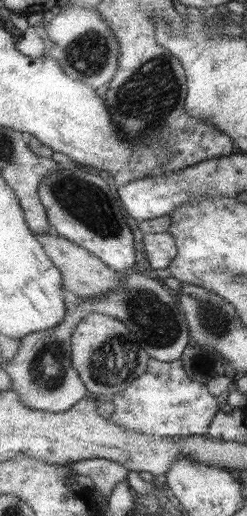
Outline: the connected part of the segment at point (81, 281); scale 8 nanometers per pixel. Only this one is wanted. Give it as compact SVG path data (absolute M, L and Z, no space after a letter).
M33 232L33 234L51 258L51 262L61 273L62 288L66 291L70 291L70 293L83 300L84 298L93 298L105 294L106 291L119 286L118 273L83 247L64 239L56 233L36 234Z

